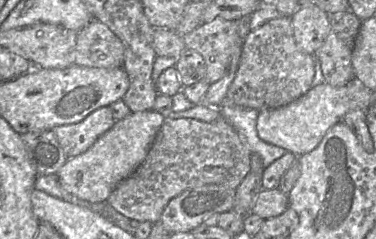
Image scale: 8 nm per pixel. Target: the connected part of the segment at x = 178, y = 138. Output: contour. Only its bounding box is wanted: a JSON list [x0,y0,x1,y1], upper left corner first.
[107,116,251,222]

